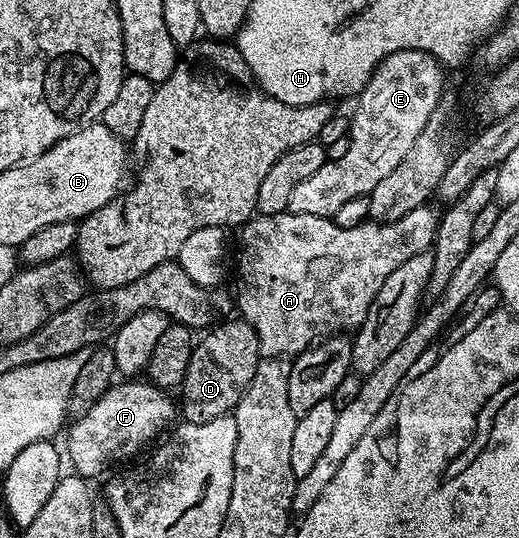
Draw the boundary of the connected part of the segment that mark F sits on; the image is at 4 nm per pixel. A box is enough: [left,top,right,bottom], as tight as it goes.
[65,381,177,477]

